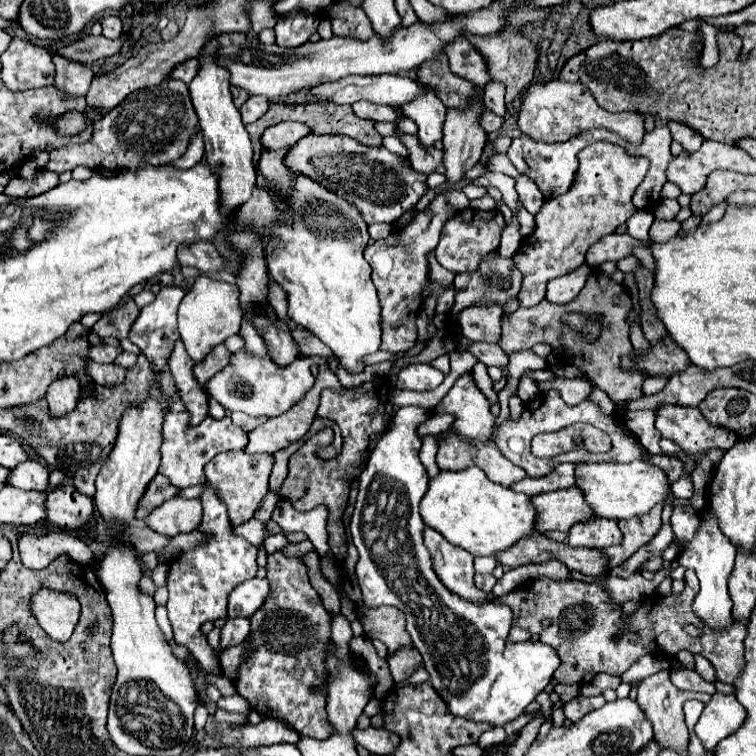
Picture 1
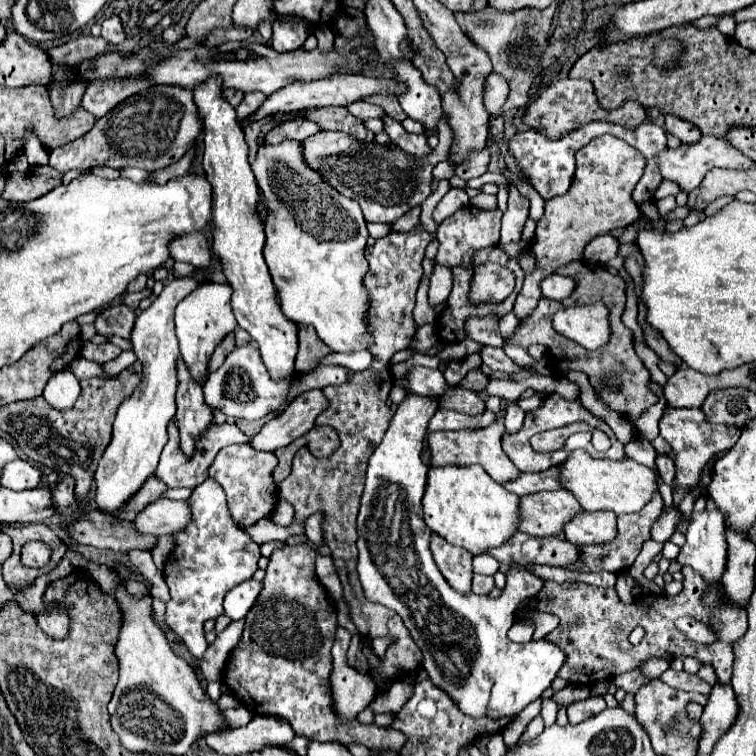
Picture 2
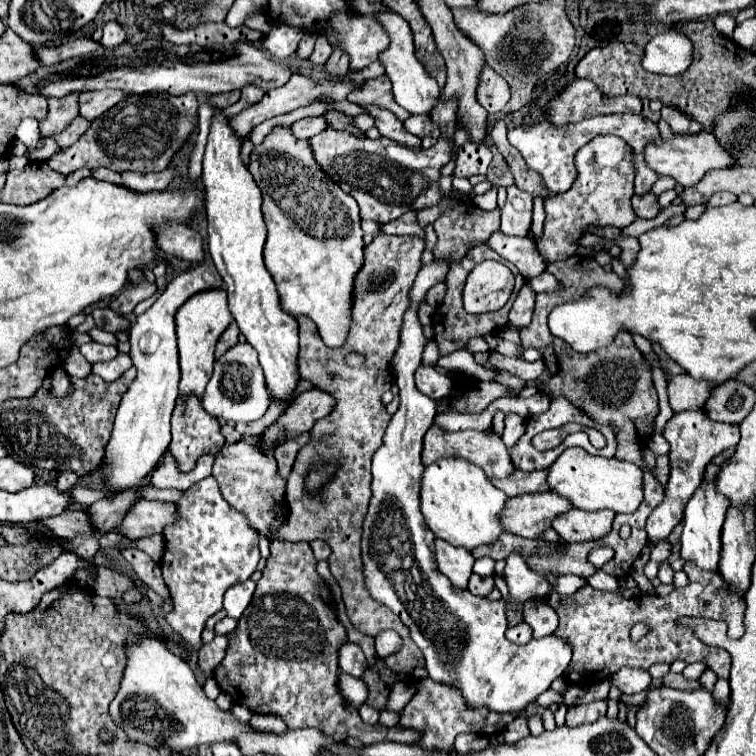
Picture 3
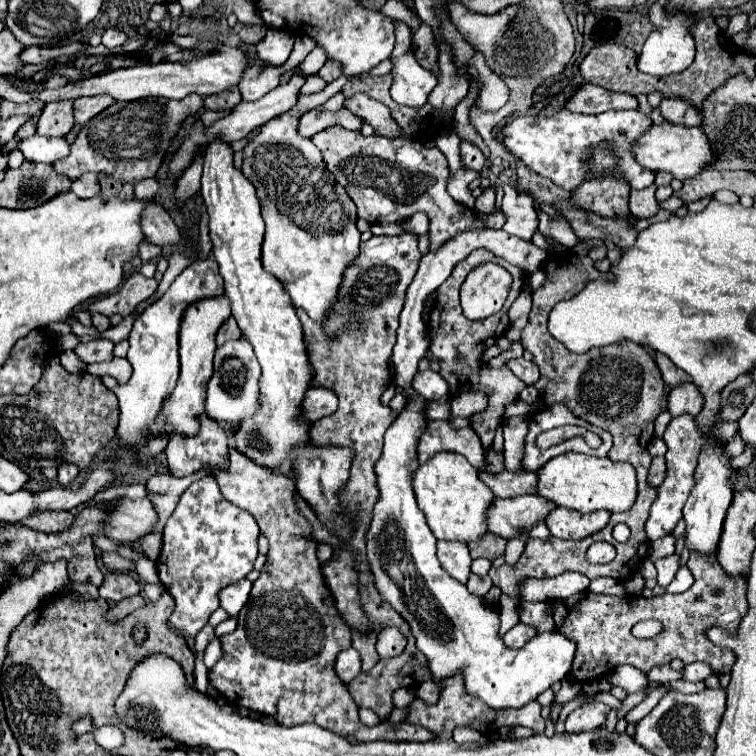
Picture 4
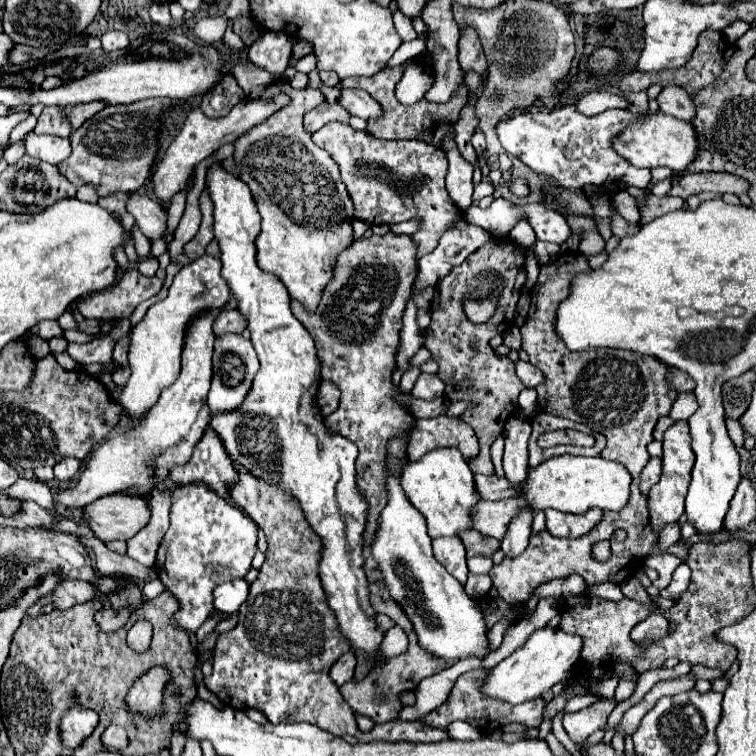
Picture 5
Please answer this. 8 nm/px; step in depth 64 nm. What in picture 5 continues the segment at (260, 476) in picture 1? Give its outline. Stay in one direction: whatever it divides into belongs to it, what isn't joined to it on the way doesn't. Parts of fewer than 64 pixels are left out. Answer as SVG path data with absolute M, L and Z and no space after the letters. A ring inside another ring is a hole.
M234 462L234 468L238 472L238 482L228 484L228 494L236 502L238 508L242 508L252 520L260 526L260 530L266 534L268 550L266 550L266 562L260 568L258 578L250 584L250 596L240 606L238 612L238 624L234 630L220 634L216 642L216 656L214 656L214 670L204 680L206 686L232 708L256 708L260 710L272 724L280 722L310 722L316 724L336 736L352 734L360 742L440 742L450 738L448 732L440 732L436 728L428 728L420 722L404 722L404 720L392 720L386 724L376 724L370 732L362 732L356 724L356 716L350 708L350 704L344 700L340 688L330 678L330 666L338 660L340 654L350 650L348 640L342 636L338 628L336 614L328 606L326 592L320 584L318 576L318 560L320 560L320 538L316 532L312 532L302 508L296 504L292 494L284 490L280 484L270 484L258 476L254 476L250 470L246 470L242 464Z

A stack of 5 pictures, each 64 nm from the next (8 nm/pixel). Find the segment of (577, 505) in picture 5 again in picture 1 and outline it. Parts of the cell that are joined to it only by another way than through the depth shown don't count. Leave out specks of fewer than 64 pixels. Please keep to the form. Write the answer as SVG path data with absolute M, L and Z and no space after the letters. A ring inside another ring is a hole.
M634 460L628 464L578 464L578 478L576 486L586 492L586 500L592 506L592 510L602 518L632 518L632 516L644 516L652 510L656 504L670 504L676 506L676 496L670 488L668 476L664 470L652 466L646 460Z

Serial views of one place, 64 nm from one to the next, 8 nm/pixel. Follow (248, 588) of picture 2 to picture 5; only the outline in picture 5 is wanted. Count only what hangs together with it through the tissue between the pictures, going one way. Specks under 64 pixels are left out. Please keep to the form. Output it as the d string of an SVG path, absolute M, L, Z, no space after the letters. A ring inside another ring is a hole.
M232 580L232 582L216 586L214 608L220 612L226 612L226 614L234 614L246 602L246 598L248 598L248 582Z

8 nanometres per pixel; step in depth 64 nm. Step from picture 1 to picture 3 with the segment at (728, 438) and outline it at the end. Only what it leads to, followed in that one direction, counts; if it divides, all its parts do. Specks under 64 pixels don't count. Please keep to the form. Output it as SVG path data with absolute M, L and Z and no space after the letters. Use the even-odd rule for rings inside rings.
M686 410L686 412L676 412L666 422L662 436L670 444L668 456L670 456L670 468L672 470L670 470L670 480L668 480L666 492L664 492L666 498L662 500L660 508L656 508L656 512L652 512L652 516L648 518L646 532L648 532L648 540L652 542L660 542L660 540L668 538L668 534L674 530L674 526L682 520L686 500L692 498L694 490L702 482L702 474L704 474L706 464L714 456L724 452L726 448L736 446L740 440L740 430L736 424L724 424L724 422L708 420L702 410Z

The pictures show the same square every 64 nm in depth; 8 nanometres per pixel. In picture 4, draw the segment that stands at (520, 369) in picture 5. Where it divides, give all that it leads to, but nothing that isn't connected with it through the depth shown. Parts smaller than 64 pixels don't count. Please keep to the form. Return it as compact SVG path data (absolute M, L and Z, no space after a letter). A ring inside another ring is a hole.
M524 358L508 360L506 366L508 366L508 368L510 368L510 370L520 378L520 380L524 380L528 386L534 384L534 382L538 380L538 376L540 376L536 364L534 364L534 362L528 362L528 360L524 360Z

